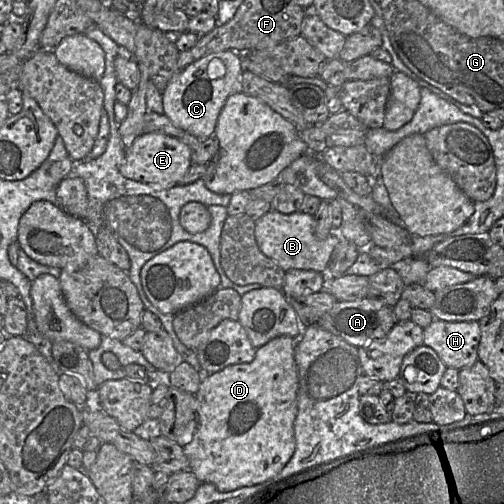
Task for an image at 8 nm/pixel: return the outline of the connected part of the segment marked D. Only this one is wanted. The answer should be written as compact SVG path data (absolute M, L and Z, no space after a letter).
M279 336L257 348L250 363L235 364L213 374L203 374L198 392L198 426L190 443L183 447L190 471L200 483L211 483L220 492L261 484L278 475L294 454L294 422L298 412L297 341Z

